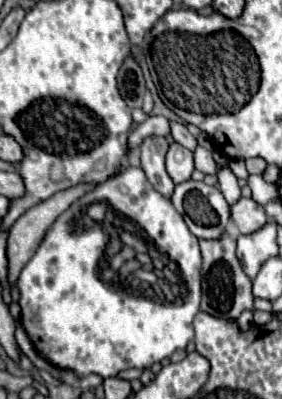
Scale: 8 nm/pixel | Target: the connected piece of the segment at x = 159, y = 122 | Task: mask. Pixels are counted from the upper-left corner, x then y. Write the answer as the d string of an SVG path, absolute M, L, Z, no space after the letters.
M150 115L142 125L138 125L138 127L130 133L128 145L130 145L130 147L140 145L140 141L142 141L144 137L148 137L148 135L162 135L162 137L170 135L168 119L166 119L166 117L154 117L154 115Z

